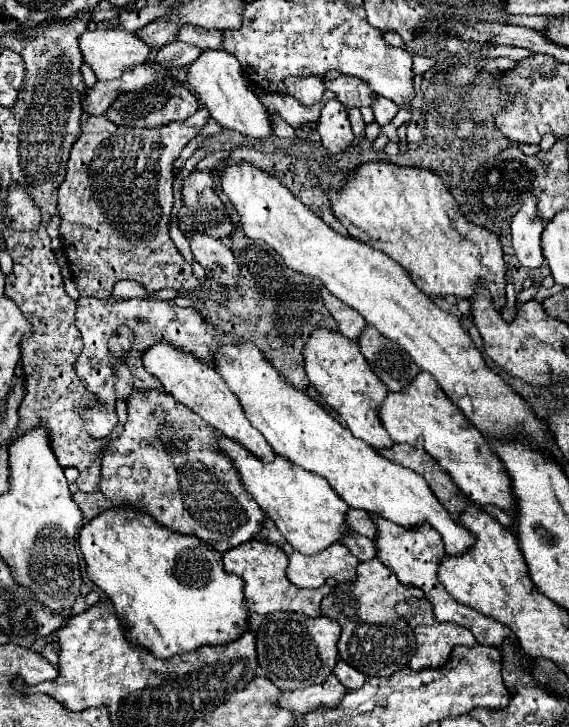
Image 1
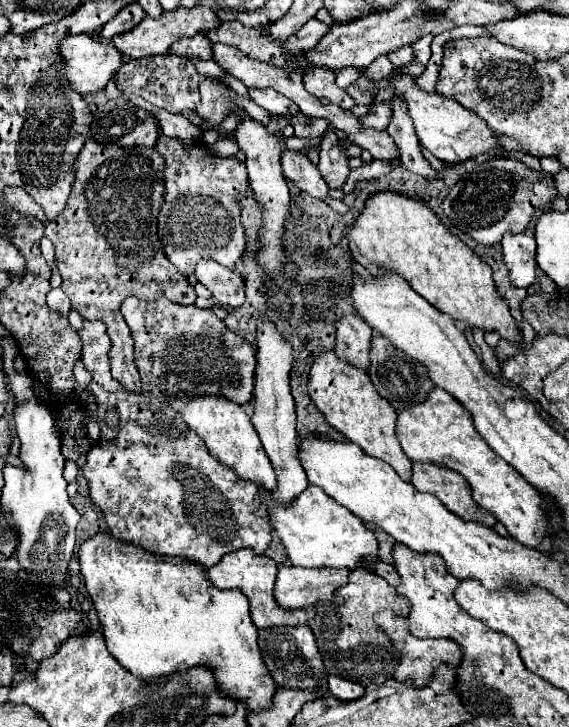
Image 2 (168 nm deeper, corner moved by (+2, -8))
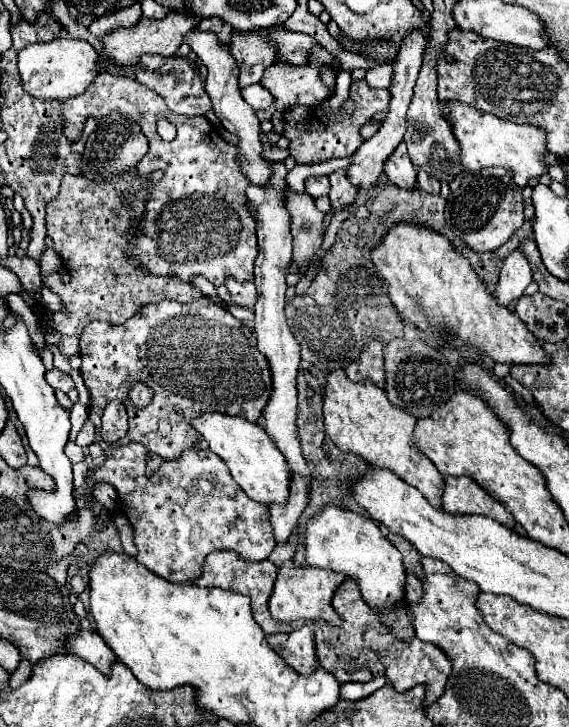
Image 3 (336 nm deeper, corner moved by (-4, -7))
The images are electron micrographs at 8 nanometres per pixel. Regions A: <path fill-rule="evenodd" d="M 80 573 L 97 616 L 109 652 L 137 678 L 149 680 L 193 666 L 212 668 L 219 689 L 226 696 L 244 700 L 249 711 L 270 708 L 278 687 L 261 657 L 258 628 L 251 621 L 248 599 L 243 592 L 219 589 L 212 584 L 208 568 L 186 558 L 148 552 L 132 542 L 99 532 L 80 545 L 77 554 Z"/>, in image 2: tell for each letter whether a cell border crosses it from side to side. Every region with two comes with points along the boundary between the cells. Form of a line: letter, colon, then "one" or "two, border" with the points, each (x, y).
A: one

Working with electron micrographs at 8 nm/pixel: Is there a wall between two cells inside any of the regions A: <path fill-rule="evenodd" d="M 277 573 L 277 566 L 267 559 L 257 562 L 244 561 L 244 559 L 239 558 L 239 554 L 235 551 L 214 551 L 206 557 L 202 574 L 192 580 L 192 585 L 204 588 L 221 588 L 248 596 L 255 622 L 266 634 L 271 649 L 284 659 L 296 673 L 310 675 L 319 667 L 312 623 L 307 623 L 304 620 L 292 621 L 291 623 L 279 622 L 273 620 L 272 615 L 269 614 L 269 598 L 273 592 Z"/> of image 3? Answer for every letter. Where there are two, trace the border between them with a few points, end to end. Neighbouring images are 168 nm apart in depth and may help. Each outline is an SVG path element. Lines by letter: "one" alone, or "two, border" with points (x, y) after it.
A: two, border (307, 623), (289, 632), (276, 632), (266, 635)

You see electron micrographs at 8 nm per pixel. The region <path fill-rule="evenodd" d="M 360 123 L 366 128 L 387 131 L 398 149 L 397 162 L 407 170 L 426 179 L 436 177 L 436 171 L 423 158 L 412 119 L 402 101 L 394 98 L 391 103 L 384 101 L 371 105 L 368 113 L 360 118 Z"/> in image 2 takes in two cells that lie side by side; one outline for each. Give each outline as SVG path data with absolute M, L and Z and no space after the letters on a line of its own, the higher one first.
M397 98L391 101L390 106L393 110L393 117L386 131L397 146L399 153L397 162L405 166L407 170L424 176L426 179L436 177L436 171L423 158L422 148L419 145L412 119L407 113L407 107Z
M384 101L370 106L368 113L360 118L360 123L366 128L380 129L386 131L393 117L390 103Z

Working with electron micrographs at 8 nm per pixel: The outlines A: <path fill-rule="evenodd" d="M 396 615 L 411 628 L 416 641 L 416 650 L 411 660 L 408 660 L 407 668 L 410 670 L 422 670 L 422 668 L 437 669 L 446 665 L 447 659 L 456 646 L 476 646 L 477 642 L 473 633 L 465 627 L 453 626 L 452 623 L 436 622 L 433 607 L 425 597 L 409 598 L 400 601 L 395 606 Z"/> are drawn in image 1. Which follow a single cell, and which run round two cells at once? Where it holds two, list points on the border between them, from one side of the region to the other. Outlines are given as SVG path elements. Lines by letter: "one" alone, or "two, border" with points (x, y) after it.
A: one

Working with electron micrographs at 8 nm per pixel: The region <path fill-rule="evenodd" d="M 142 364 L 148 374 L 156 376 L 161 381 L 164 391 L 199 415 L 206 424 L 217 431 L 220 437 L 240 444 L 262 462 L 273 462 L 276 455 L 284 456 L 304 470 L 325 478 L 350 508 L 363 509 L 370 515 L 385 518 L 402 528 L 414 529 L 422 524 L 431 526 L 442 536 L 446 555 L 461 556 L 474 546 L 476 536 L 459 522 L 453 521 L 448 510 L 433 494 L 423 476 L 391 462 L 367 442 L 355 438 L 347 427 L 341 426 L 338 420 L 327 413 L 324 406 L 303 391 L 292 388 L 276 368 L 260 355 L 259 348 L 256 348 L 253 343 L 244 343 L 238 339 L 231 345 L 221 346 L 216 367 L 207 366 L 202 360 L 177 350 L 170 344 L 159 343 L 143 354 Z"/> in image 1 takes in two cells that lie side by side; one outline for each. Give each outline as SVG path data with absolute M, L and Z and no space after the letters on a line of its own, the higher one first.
M238 339L231 345L221 346L216 371L237 396L247 420L263 434L276 455L325 478L350 508L363 509L402 528L429 525L442 536L445 553L449 556L461 556L474 546L476 536L453 521L423 476L391 462L367 442L355 438L347 427L327 413L324 406L303 391L292 388L253 343Z
M159 343L149 348L143 354L142 364L148 374L156 376L161 381L164 391L199 415L206 424L217 431L220 437L240 444L262 462L269 463L275 460L276 452L273 451L273 447L265 440L263 434L260 434L259 430L247 420L237 396L230 390L219 371L216 371L216 367L207 366L195 356L177 350L166 343Z

